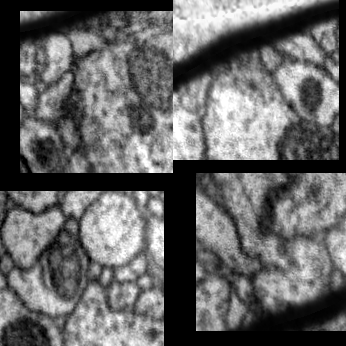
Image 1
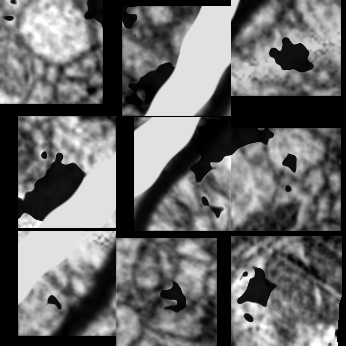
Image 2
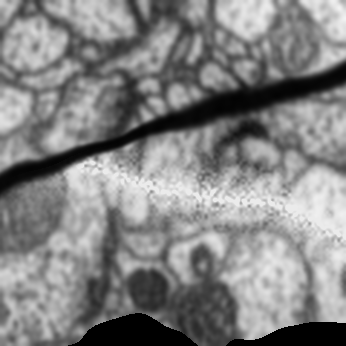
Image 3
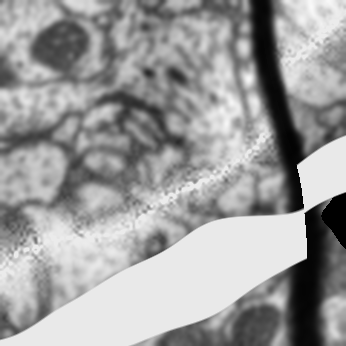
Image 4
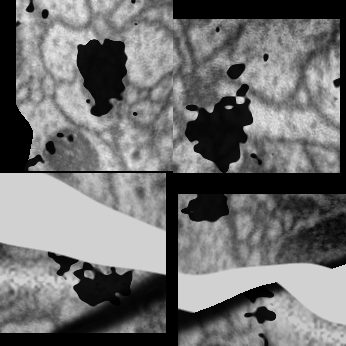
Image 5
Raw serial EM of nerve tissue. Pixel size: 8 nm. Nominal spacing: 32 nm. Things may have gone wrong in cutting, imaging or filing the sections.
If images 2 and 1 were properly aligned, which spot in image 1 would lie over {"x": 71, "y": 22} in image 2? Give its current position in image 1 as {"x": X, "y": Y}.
{"x": 127, "y": 224}

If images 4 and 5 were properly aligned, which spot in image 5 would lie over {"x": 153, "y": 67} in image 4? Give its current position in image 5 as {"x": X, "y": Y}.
{"x": 142, "y": 183}

